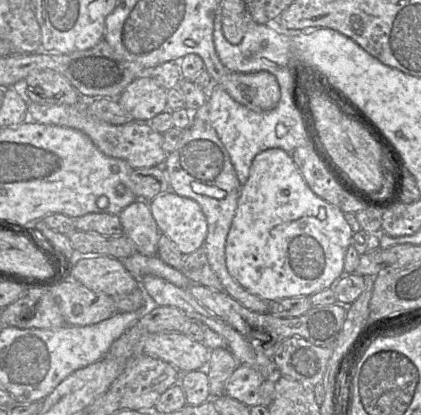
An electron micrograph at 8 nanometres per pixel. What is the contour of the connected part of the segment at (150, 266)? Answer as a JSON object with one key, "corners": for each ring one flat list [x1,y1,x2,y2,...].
{"corners":[[134,253,120,260,130,274,139,282,144,276,153,275,185,289,192,284,180,270,167,265,158,255,144,256]]}

